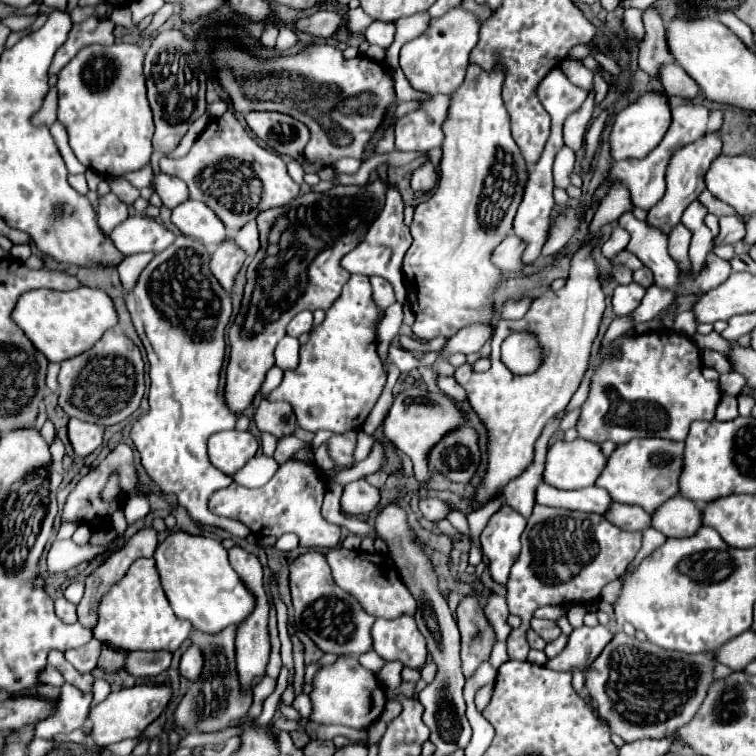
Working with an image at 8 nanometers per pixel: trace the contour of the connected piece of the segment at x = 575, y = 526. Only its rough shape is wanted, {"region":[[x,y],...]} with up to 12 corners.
{"region":[[536,505],[512,565],[522,619],[510,659],[544,605],[600,599],[642,547],[606,517]]}

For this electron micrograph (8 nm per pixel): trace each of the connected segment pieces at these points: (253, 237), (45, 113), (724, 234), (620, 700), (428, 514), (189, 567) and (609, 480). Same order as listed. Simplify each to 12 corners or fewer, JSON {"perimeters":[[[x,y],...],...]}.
{"perimeters":[[[256,221],[246,223],[234,243],[250,257],[256,255],[258,227]],[[53,86],[32,117],[48,128],[57,119],[58,92]],[[738,217],[720,219],[720,235],[714,247],[734,245],[746,229]],[[616,633],[584,687],[626,743],[694,717],[714,653]],[[438,497],[420,501],[428,521],[438,523],[458,509]],[[178,531],[154,559],[196,631],[238,627],[256,597],[216,539]],[[632,439],[596,485],[654,513],[680,493],[684,441]]]}

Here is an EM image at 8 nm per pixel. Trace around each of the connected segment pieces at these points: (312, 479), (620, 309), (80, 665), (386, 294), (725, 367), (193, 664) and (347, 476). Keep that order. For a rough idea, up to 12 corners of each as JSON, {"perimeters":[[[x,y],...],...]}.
{"perimeters":[[[290,459],[258,489],[232,483],[214,515],[256,537],[294,533],[304,549],[336,547],[320,513],[318,467]],[[638,283],[618,285],[612,295],[614,313],[630,315],[646,289]],[[98,639],[64,651],[68,663],[80,673],[96,667],[102,643]],[[370,277],[374,301],[382,311],[396,303],[394,287]],[[706,349],[702,353],[704,365],[718,373],[730,373],[728,359],[718,351]],[[188,647],[180,675],[194,681],[202,673],[202,651]],[[376,441],[370,455],[348,471],[336,473],[346,485],[380,471],[386,463],[384,443]]]}

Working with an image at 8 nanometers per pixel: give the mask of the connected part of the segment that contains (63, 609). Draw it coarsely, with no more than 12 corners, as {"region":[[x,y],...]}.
{"region":[[56,599],[56,615],[64,623],[76,621],[76,605]]}

